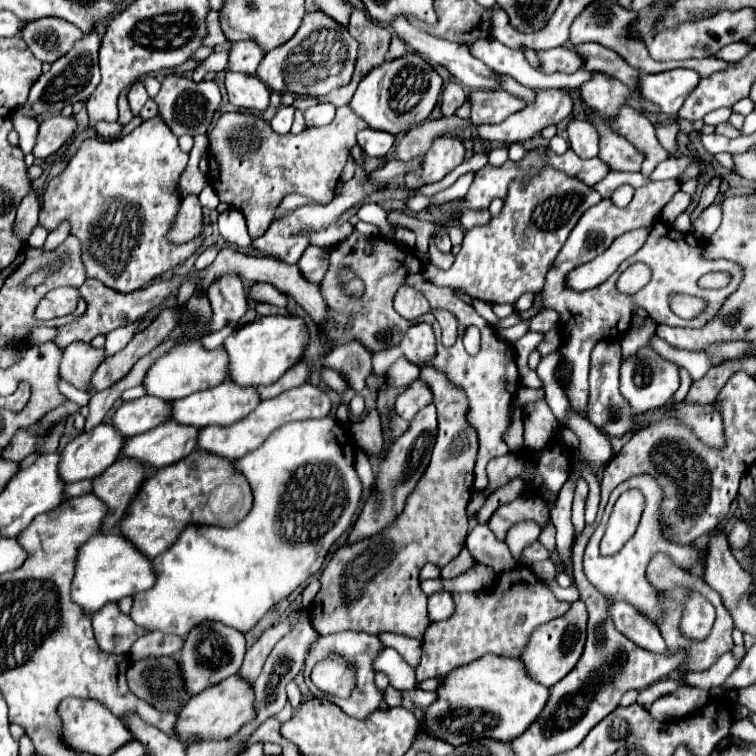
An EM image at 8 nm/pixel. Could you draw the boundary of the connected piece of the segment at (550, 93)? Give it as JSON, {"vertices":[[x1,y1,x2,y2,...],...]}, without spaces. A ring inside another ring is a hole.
{"vertices":[[539,90,537,92,537,100,527,106,525,110,519,110,515,114,511,114,507,120,503,120,501,124,483,124,477,126,477,132,483,140,489,142,503,142,503,144,513,144,513,142,527,142,535,136,541,134,541,130,549,124,559,124,565,116,569,116,573,110,573,98,569,90]]}

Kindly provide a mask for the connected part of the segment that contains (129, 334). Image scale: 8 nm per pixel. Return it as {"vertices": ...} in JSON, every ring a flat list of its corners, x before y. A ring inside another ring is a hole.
{"vertices":[[145,316,137,318,135,322,131,322,131,324,127,324,127,326,119,326,119,328,115,328,115,330,107,332,107,334,105,334,105,352,107,352,107,356,113,356,115,352,119,352,119,350,133,338,137,326,139,326,143,320,145,320]]}

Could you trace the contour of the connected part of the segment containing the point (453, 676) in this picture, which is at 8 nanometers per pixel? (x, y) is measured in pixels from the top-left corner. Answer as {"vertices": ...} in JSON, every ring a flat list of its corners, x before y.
{"vertices":[[493,654,453,670,437,692,437,702,433,702,425,712,425,724,429,732,453,746,479,738,495,738,503,742,519,738,519,734,539,718,549,698,549,688,533,682,533,678,523,670,519,658,499,658]]}

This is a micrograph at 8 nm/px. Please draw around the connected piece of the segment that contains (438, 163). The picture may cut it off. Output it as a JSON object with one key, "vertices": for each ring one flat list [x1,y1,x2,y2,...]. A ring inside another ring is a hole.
{"vertices":[[453,136,453,138,437,138,433,142,433,146,429,148,429,152,425,154,423,160,423,170,421,177,414,175,405,175,405,185,409,189,418,188,425,184,431,184,445,178,453,168,457,168,459,164,463,164,463,142]]}

